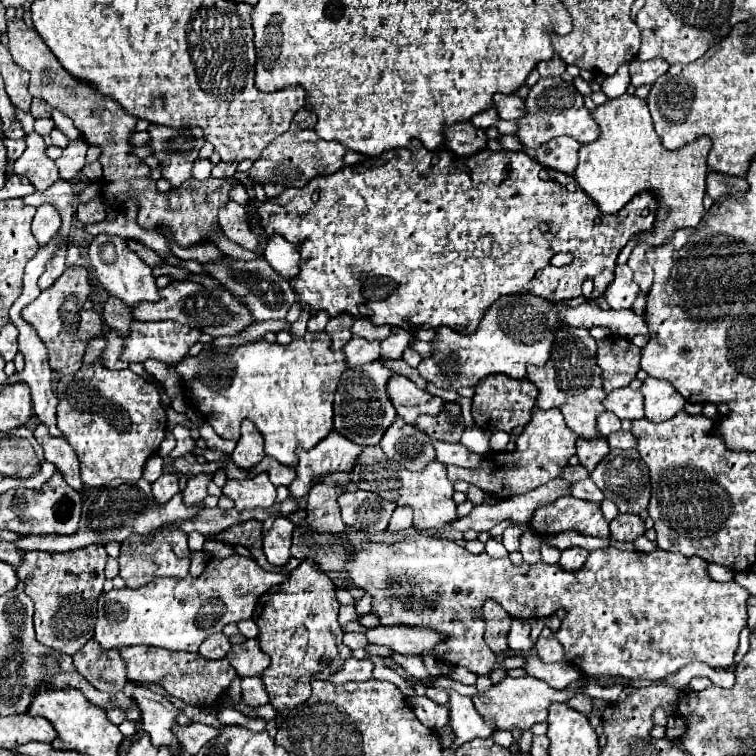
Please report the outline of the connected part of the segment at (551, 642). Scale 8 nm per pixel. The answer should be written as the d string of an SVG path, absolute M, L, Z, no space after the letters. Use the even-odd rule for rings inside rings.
M553 636L551 638L539 638L535 648L537 648L537 656L543 662L563 662L563 658L565 658L561 642Z

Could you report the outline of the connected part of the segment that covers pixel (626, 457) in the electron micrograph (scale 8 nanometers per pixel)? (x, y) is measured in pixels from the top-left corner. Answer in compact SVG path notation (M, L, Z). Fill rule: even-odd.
M615 448L615 450L611 450L597 464L595 472L591 474L591 480L599 486L599 490L605 494L605 498L609 498L611 502L615 502L615 506L619 508L621 514L641 514L649 506L651 476L649 476L649 468L641 460L637 448L631 448L631 450Z

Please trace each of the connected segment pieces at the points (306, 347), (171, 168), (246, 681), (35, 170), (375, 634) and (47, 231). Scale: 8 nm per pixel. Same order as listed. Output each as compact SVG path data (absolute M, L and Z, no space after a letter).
M315 332L315 334L307 334L305 338L295 338L289 346L281 346L281 344L277 344L277 342L269 344L269 342L265 342L265 340L259 340L259 342L249 342L249 344L241 344L241 346L237 346L237 348L231 348L231 350L225 352L225 354L223 354L223 352L219 352L219 354L209 352L209 354L207 354L205 358L201 358L199 362L197 362L197 358L185 358L185 360L179 362L175 368L177 368L177 372L183 376L185 396L189 398L191 406L207 420L207 424L213 426L213 430L215 430L221 438L239 440L241 422L243 422L243 420L251 420L251 422L257 426L257 430L263 434L263 438L265 438L267 456L273 456L273 458L277 458L281 464L293 468L293 466L297 464L297 456L295 456L295 448L297 448L297 446L301 446L303 450L311 450L313 446L317 446L317 444L333 430L333 394L335 394L335 386L337 386L337 382L339 382L339 374L341 374L347 366L345 366L343 351L333 352L333 350L331 350L331 338L327 338L325 332Z
M151 124L147 132L151 136L149 148L161 164L163 178L173 188L179 188L191 178L193 162L205 144L203 132L199 128L167 128L155 124Z
M251 676L251 678L243 678L241 680L241 688L243 688L243 702L247 706L261 706L269 702L269 696L263 688L263 682L259 676Z
M31 132L25 136L27 150L19 160L13 162L13 174L23 174L29 178L29 182L35 186L37 192L47 190L59 176L57 166L53 160L45 154L45 142L37 132Z
M377 626L365 634L371 644L389 646L393 652L417 656L421 656L423 650L431 650L431 646L439 642L439 634L431 634L431 630L411 630L411 626Z
M41 204L37 208L37 214L35 214L33 226L31 226L33 236L37 238L39 246L45 246L53 238L57 238L59 228L61 228L61 216L59 216L59 212L51 204Z

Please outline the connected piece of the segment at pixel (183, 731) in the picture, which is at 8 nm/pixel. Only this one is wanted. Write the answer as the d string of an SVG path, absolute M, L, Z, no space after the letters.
M193 722L191 726L175 726L175 736L183 744L183 750L189 754L195 754L205 742L219 736L219 730L213 726L205 726L199 722Z

